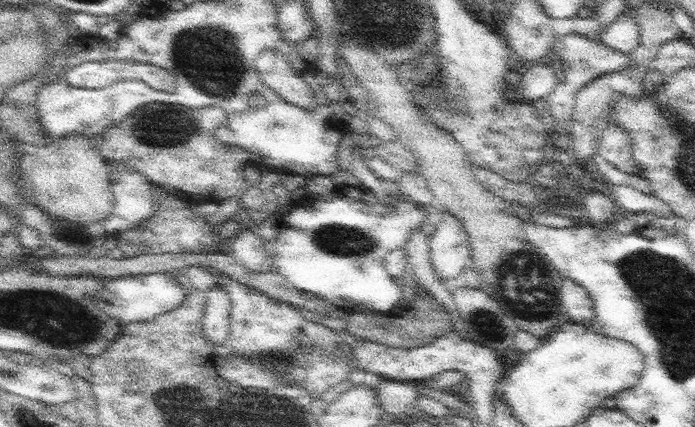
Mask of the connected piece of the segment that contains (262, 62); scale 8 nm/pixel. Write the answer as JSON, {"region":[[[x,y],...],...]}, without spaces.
{"region":[[[280,51],[262,52],[256,59],[255,67],[260,80],[286,102],[306,110],[315,110],[317,100],[313,88],[307,83],[305,76],[293,69],[293,64]]]}

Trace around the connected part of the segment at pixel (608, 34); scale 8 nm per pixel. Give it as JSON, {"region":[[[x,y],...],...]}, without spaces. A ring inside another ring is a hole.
{"region":[[[626,9],[606,27],[601,40],[606,46],[628,55],[640,44],[640,35],[640,27],[634,11]]]}

